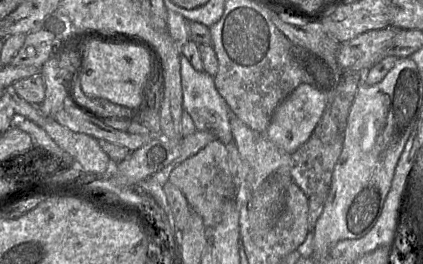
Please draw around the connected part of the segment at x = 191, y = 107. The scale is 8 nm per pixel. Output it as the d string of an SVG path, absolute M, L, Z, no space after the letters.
M183 54L179 57L183 111L191 116L196 130L209 131L225 146L230 144L230 108L218 93L214 77L195 70Z

